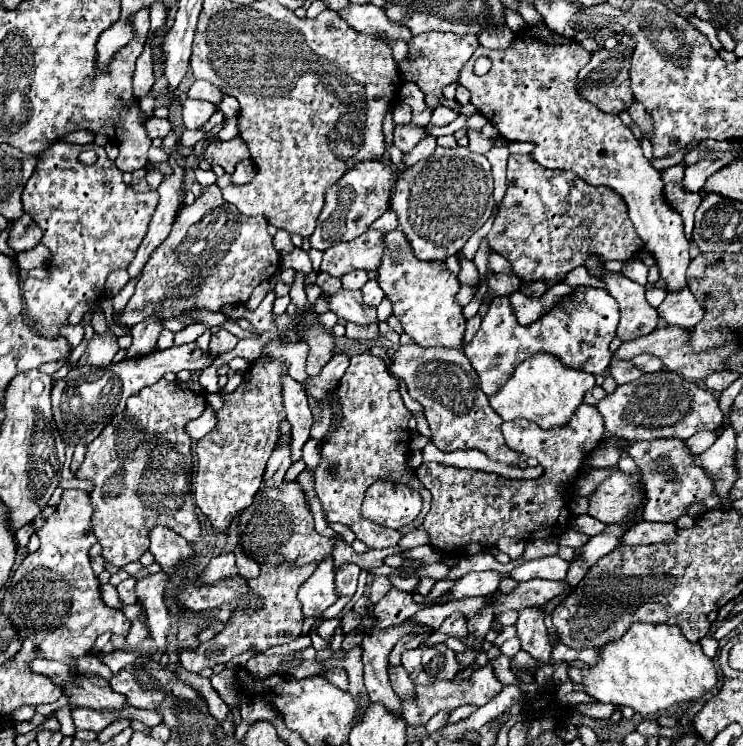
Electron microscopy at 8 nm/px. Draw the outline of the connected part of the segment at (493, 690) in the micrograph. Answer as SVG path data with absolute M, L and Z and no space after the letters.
M483 666L479 670L473 672L473 678L475 682L469 684L469 682L463 682L463 684L453 684L453 682L435 682L431 686L417 686L417 696L413 702L403 702L403 718L407 720L409 726L417 728L417 726L425 726L427 720L437 714L439 710L451 712L457 707L469 704L477 704L477 706L483 706L487 704L495 694L501 692L503 684L495 678L493 674L493 668L491 666Z

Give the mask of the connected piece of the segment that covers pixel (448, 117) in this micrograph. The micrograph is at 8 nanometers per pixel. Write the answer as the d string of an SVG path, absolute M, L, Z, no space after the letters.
M439 106L433 110L433 116L431 116L431 124L433 126L447 126L451 124L459 114L447 106Z

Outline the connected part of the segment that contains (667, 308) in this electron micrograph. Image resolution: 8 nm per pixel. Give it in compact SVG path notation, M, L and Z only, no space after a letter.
M689 288L681 292L669 292L667 298L661 302L661 306L657 308L657 312L667 324L681 328L693 328L697 320L701 320L705 314L705 310L695 300Z

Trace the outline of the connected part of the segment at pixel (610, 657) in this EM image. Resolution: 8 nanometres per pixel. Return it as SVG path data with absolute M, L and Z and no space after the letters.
M633 624L627 634L615 642L609 642L601 648L601 660L591 668L569 666L569 678L585 686L599 702L611 702L617 706L631 706L641 716L655 716L657 712L667 712L683 702L699 700L707 690L715 690L717 686L717 670L713 660L703 652L699 642L689 642L677 626L667 624Z

